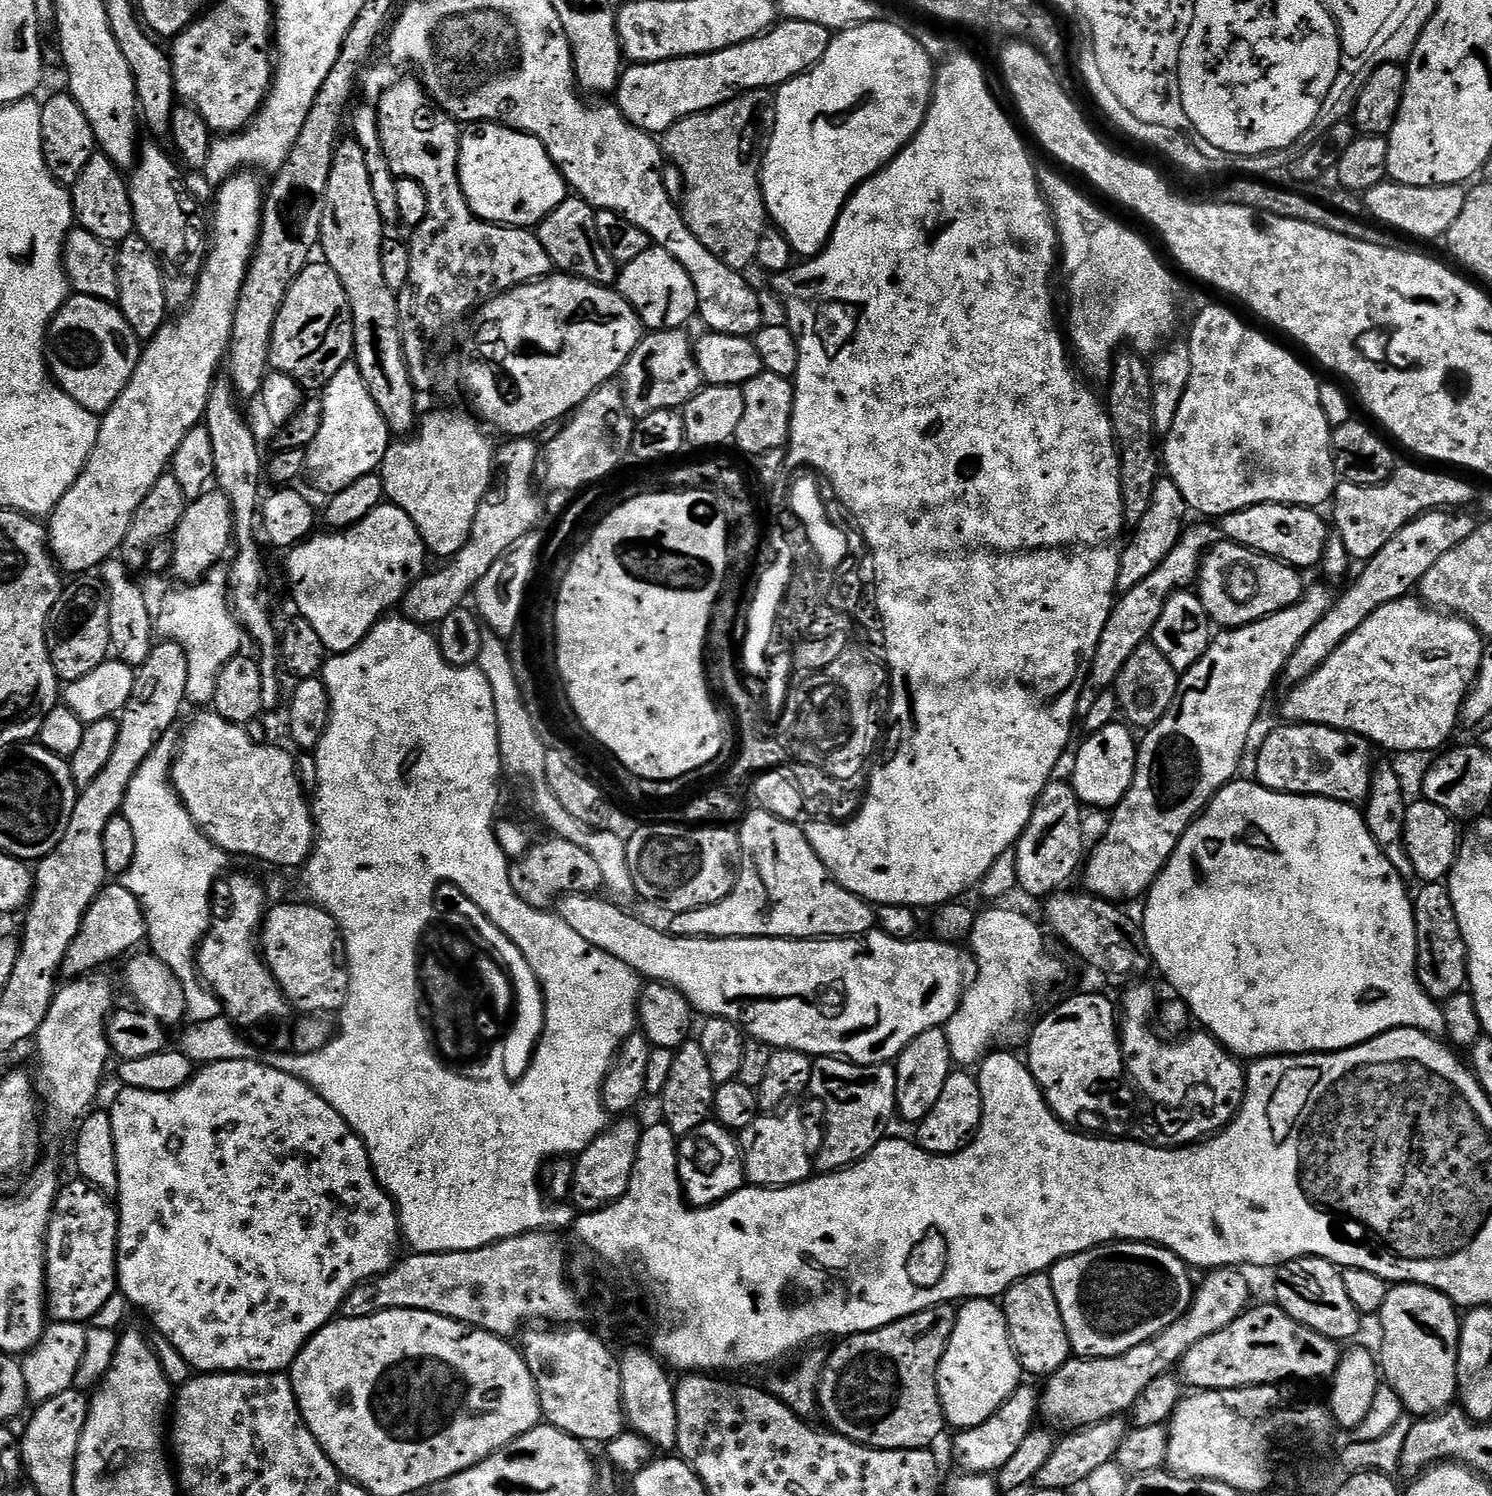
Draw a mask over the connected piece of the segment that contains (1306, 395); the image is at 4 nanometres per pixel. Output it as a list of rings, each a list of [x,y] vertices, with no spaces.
[[[1212,304],[1204,308],[1196,316],[1192,324],[1192,333],[1186,336],[1190,346],[1190,383],[1186,385],[1186,394],[1182,394],[1182,402],[1178,406],[1178,414],[1174,417],[1174,426],[1170,426],[1168,435],[1162,440],[1162,464],[1166,469],[1167,479],[1182,490],[1182,498],[1188,503],[1193,513],[1201,512],[1201,517],[1217,516],[1223,518],[1259,504],[1291,504],[1298,508],[1319,509],[1319,504],[1327,505],[1336,494],[1338,477],[1332,461],[1332,425],[1326,422],[1326,414],[1322,414],[1320,405],[1321,381],[1295,356],[1287,352],[1280,344],[1275,344],[1268,336],[1255,332],[1248,324],[1243,324],[1228,308],[1219,308]]]

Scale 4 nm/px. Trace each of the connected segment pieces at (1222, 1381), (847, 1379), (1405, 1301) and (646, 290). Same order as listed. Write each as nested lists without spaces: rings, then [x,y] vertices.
[[[1269,1302],[1249,1307],[1230,1326],[1218,1330],[1218,1334],[1194,1342],[1179,1360],[1178,1379],[1181,1385],[1189,1384],[1189,1389],[1206,1392],[1292,1382],[1288,1380],[1327,1381],[1341,1355],[1337,1341],[1294,1322],[1279,1304]]]
[[[951,1303],[936,1304],[932,1308],[927,1308],[921,1312],[910,1314],[901,1320],[890,1322],[886,1326],[882,1326],[873,1332],[855,1332],[853,1336],[843,1337],[839,1341],[840,1344],[831,1353],[827,1353],[824,1369],[820,1372],[820,1385],[816,1388],[816,1399],[818,1401],[819,1411],[824,1411],[824,1416],[828,1419],[827,1427],[835,1432],[837,1436],[845,1436],[848,1440],[853,1440],[856,1444],[864,1444],[868,1448],[881,1448],[882,1450],[910,1450],[911,1448],[927,1448],[933,1447],[932,1443],[939,1438],[943,1432],[946,1432],[946,1421],[944,1419],[944,1411],[940,1405],[938,1398],[938,1382],[936,1375],[938,1374],[938,1366],[942,1354],[948,1345],[950,1334],[956,1325],[957,1309]]]
[[[1400,1282],[1389,1287],[1378,1319],[1381,1332],[1378,1368],[1403,1402],[1405,1413],[1419,1418],[1443,1412],[1456,1400],[1461,1322],[1457,1305],[1438,1290]]]
[[[655,246],[648,248],[646,254],[634,258],[634,262],[625,264],[619,269],[618,291],[622,298],[626,298],[626,302],[630,302],[630,306],[638,314],[641,325],[653,332],[668,332],[671,328],[683,329],[684,323],[691,316],[693,319],[697,315],[694,282],[690,282],[690,274],[686,274],[686,270],[678,261],[670,258],[670,254],[666,254],[666,250]]]

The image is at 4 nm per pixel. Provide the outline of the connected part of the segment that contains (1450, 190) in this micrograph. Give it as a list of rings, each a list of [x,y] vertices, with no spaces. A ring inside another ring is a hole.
[[[1385,182],[1374,186],[1369,192],[1363,193],[1362,200],[1373,216],[1373,221],[1397,228],[1408,236],[1440,236],[1443,237],[1454,226],[1454,218],[1462,214],[1468,192],[1458,184],[1438,184],[1434,188],[1406,186],[1395,182]]]

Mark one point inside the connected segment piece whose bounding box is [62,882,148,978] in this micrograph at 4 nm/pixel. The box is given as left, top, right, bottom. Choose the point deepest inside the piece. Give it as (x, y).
(114, 923)

